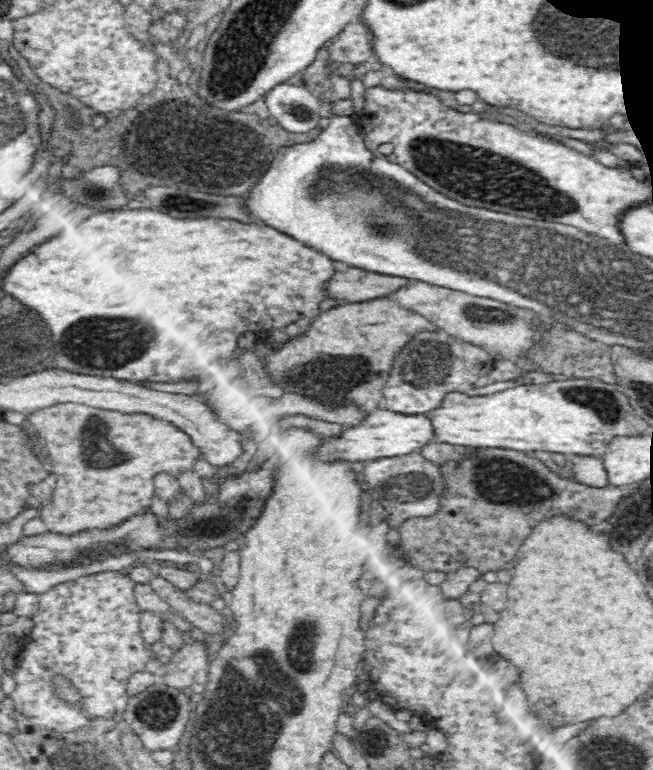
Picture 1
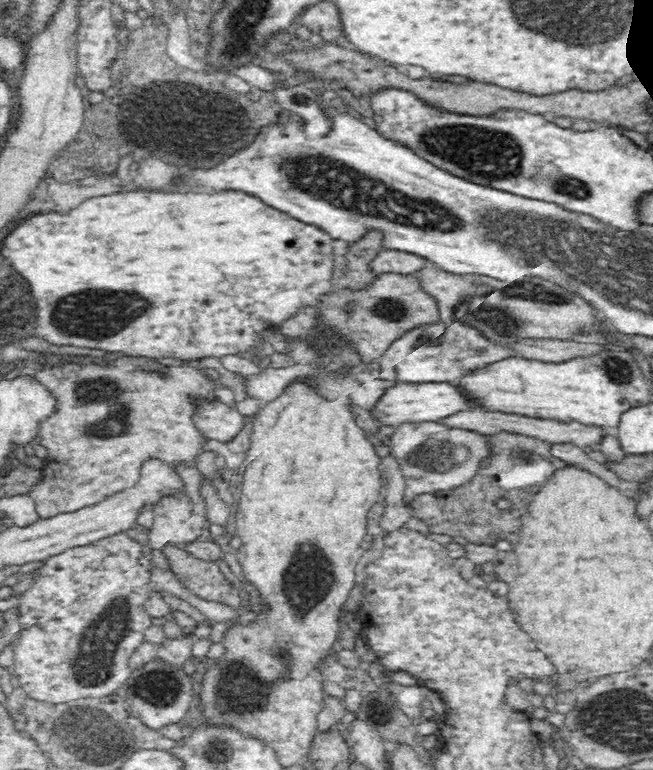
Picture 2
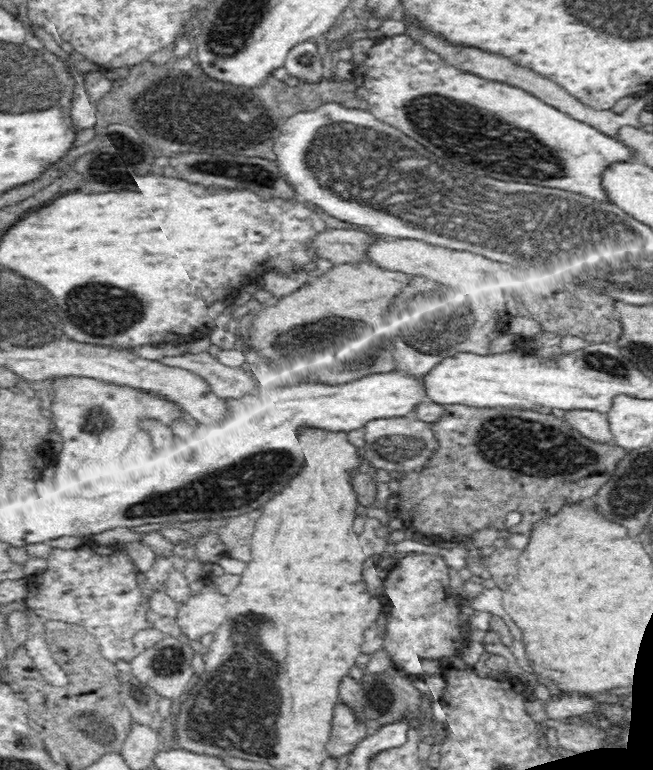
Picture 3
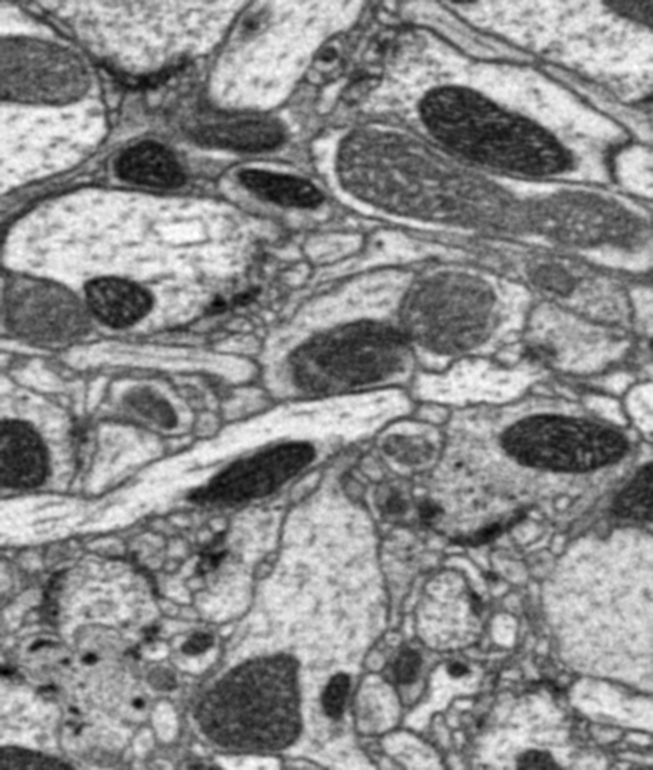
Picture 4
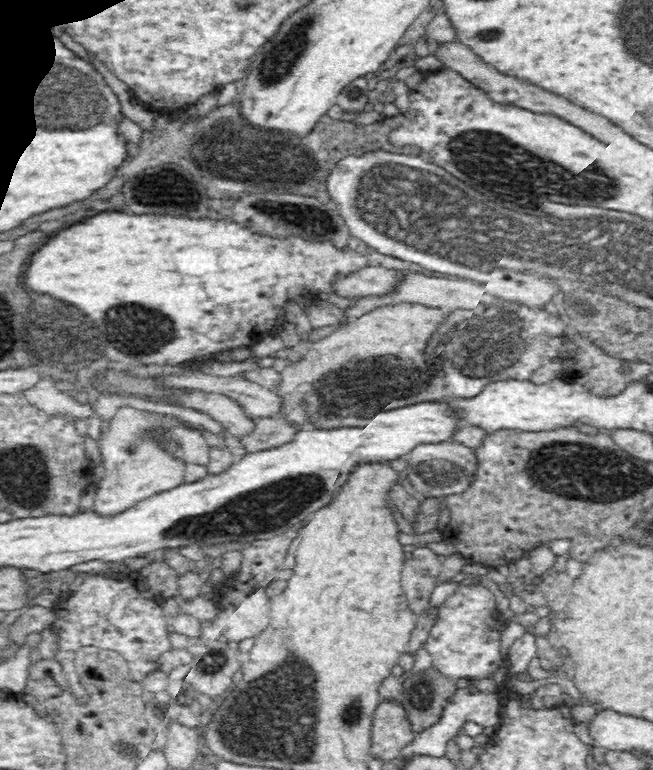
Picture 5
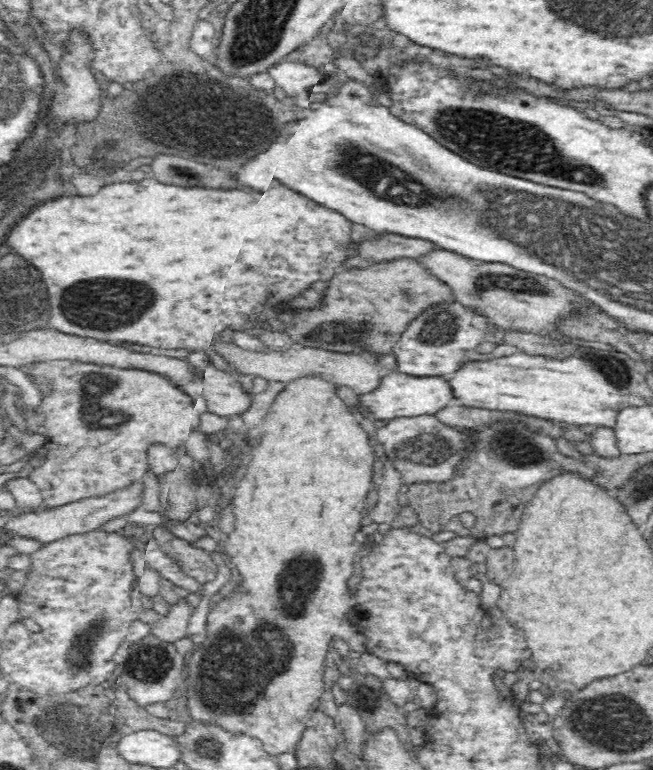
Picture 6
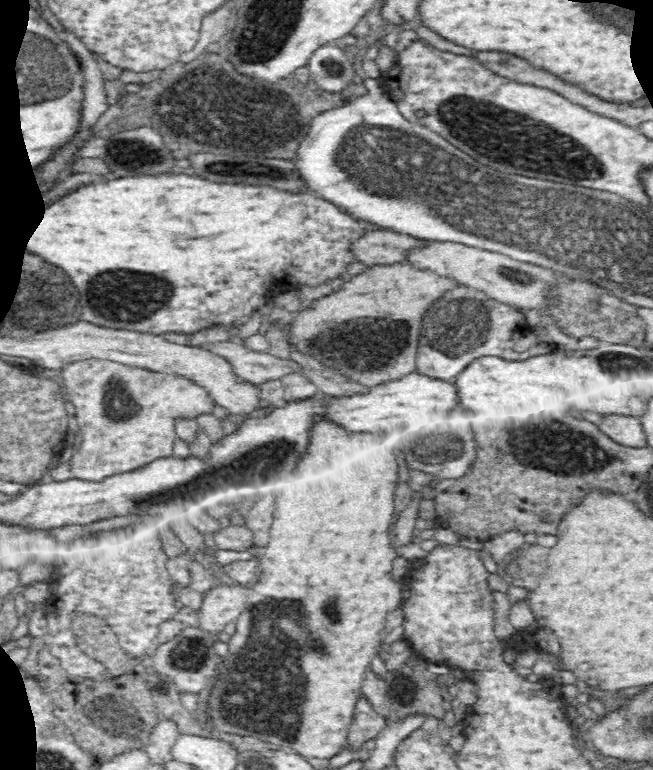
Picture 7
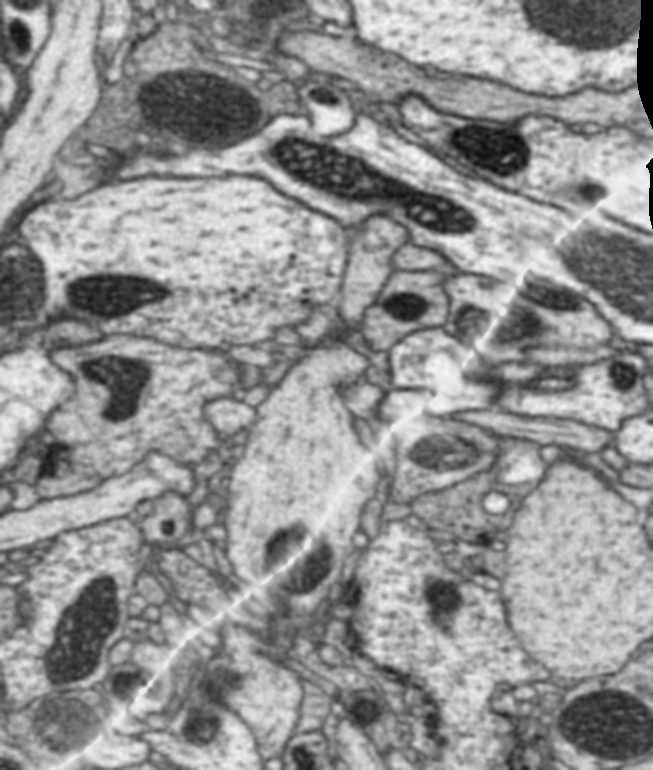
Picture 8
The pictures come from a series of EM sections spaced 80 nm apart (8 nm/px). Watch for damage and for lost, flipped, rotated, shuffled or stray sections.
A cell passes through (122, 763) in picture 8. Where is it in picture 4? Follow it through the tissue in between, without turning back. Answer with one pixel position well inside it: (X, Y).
(250, 769)

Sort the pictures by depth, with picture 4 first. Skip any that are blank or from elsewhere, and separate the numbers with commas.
4, 5, 3, 7, 1, 6, 2, 8

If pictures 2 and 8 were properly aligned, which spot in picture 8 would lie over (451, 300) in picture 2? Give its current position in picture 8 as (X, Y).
(460, 299)

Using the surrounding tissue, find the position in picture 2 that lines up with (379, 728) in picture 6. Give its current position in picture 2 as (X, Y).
(393, 736)

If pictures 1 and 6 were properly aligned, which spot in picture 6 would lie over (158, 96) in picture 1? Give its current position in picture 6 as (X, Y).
(171, 69)

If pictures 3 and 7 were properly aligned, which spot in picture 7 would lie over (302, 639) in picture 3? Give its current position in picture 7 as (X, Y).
(327, 625)

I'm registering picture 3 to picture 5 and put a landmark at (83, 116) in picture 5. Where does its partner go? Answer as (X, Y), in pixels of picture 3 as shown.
(47, 96)

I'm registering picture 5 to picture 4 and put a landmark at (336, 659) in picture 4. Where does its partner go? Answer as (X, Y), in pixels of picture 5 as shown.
(354, 679)

